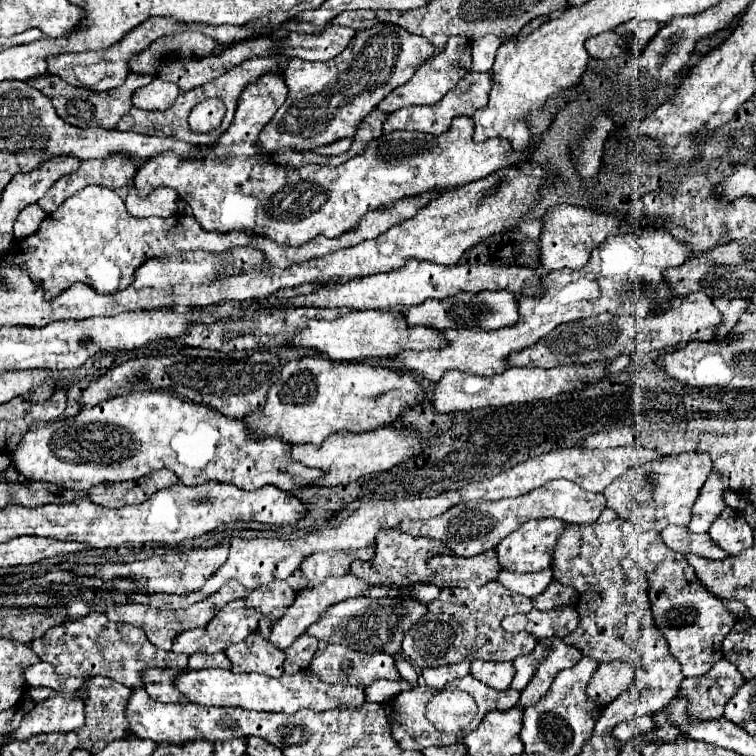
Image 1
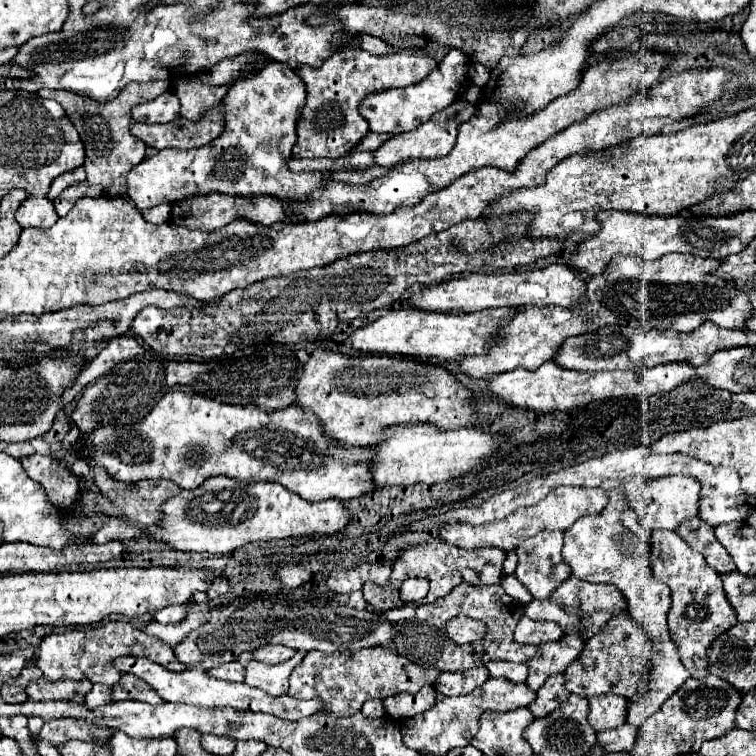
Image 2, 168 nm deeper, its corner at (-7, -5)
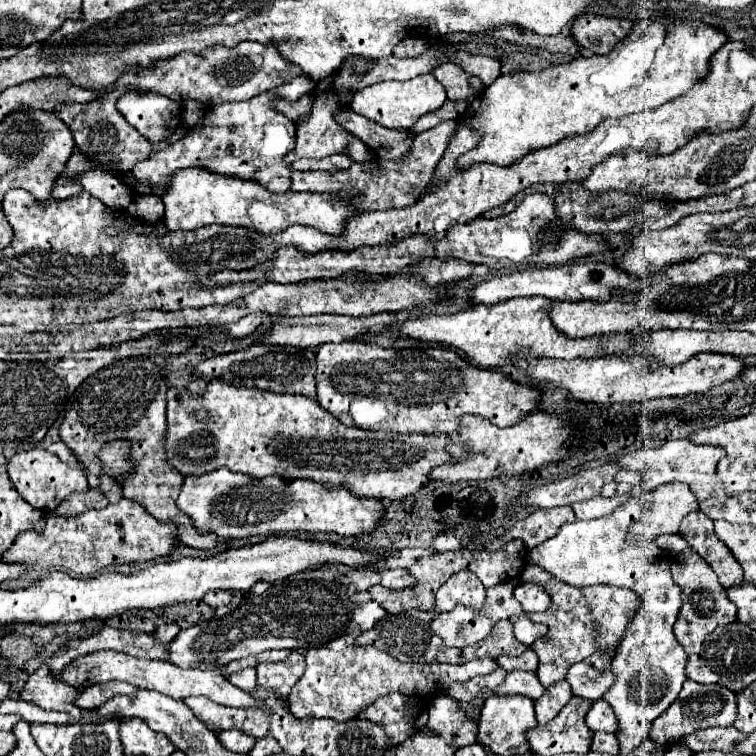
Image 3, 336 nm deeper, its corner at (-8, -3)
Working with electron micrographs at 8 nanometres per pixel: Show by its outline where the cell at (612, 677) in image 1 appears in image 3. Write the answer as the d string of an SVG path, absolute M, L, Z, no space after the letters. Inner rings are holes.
M604 699L594 701L592 709L590 709L588 715L586 715L586 727L588 727L592 733L596 733L596 731L616 733L616 729L618 729L618 719L614 717L612 707L610 707Z

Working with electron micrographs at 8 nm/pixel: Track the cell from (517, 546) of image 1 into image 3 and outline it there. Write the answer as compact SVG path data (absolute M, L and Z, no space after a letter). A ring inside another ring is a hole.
M520 583L514 591L514 597L518 599L518 603L522 605L524 613L538 613L538 611L546 611L550 605L550 597L548 593L534 585L534 583Z

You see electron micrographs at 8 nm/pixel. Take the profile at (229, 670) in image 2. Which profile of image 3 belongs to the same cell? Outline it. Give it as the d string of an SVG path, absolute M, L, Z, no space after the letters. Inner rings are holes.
M252 667L250 669L242 669L242 671L234 673L234 675L230 675L228 681L232 685L244 689L244 691L252 691L256 687L256 669L252 669Z

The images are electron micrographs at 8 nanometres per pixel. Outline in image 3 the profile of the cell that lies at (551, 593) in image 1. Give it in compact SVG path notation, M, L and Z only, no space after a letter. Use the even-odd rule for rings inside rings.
M528 565L520 577L522 581L530 581L544 587L552 599L550 607L544 613L528 615L532 621L544 623L548 627L548 633L542 639L534 641L532 645L532 649L540 657L540 665L536 673L544 687L564 681L570 665L590 657L592 653L600 651L614 657L622 643L630 619L634 619L634 613L640 611L640 595L630 589L608 587L608 585L572 587L568 583L554 579L548 571L542 571L536 565Z

